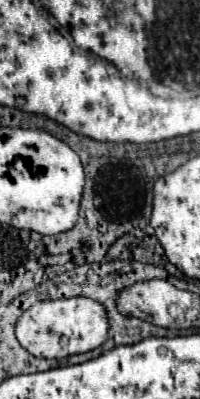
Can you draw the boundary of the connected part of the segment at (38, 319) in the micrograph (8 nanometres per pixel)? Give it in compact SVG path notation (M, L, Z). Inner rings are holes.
M72 296L32 304L16 322L16 338L36 358L60 360L102 346L104 340L108 340L108 328L110 324L106 308L98 300L86 296Z

